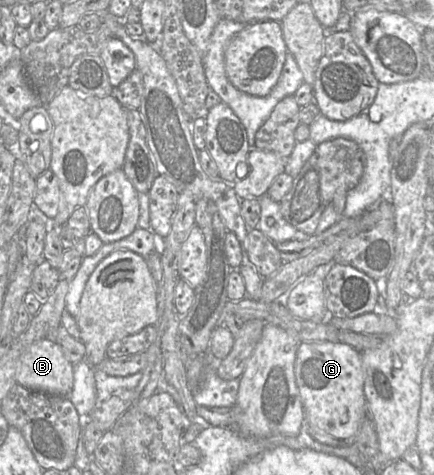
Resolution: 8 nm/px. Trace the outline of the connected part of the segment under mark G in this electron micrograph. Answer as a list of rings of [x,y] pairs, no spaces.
[[[301,342],[297,348],[294,373],[305,424],[339,440],[352,440],[366,407],[361,352],[342,342]]]

